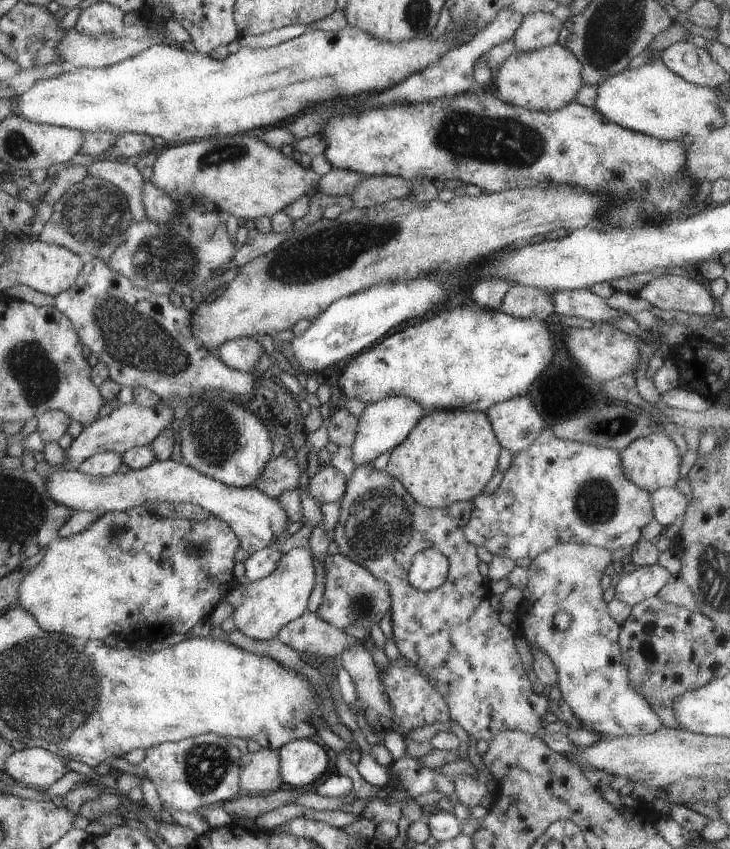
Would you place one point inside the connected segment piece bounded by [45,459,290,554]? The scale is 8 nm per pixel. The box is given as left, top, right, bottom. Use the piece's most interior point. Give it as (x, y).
(256, 519)

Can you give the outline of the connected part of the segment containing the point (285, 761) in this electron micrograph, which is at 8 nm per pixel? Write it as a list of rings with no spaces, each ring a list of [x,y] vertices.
[[[312,738],[289,740],[277,749],[279,752],[279,778],[287,788],[311,784],[327,768],[327,754],[320,741]]]

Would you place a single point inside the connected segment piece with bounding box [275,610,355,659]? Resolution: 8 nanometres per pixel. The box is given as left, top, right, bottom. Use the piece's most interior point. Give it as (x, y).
(307, 633)

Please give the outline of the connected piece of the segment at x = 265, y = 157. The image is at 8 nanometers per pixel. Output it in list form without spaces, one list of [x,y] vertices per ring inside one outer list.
[[[238,133],[207,139],[187,140],[176,145],[164,145],[163,150],[155,158],[149,182],[169,197],[173,202],[181,202],[181,198],[203,198],[211,204],[213,209],[227,212],[235,216],[240,223],[251,225],[252,221],[260,216],[271,217],[282,211],[285,206],[295,202],[301,196],[309,196],[318,188],[319,174],[310,167],[302,167],[293,158],[287,158],[273,148],[259,140],[255,134]]]

